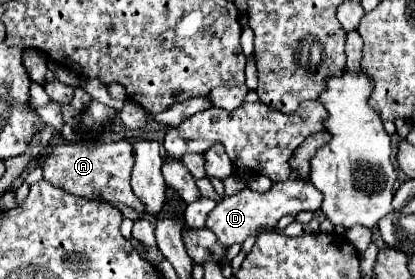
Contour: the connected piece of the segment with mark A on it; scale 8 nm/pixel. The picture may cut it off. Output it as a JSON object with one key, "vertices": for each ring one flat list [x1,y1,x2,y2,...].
{"vertices":[[77,141,77,143,61,143,55,145,53,151,43,159,43,179,49,181,55,187,61,187,63,191,71,191,71,195,93,199,93,201,117,201,123,203,131,209,135,209,139,215,145,213,145,205,133,195,129,187,129,175,133,169,133,147,129,141,111,141,111,143,101,143,101,141]]}

